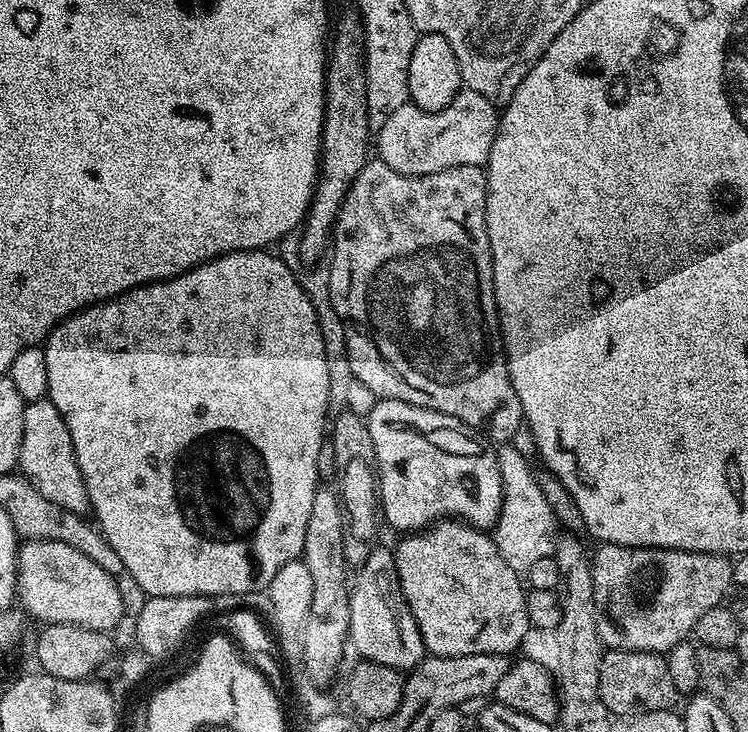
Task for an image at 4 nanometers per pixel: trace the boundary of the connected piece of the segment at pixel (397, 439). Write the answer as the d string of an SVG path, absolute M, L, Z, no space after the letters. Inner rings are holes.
M377 399L366 423L376 455L383 519L388 520L390 527L397 528L400 534L411 534L435 524L437 520L451 518L463 520L473 528L495 529L503 500L502 474L495 447L489 446L471 428L458 422L458 418L397 400Z

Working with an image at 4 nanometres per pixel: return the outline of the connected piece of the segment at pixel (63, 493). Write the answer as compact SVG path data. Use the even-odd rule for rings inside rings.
M47 398L34 400L24 405L22 446L20 447L20 462L18 468L24 479L29 480L29 482L35 486L38 490L38 494L42 494L42 498L46 498L50 502L54 502L58 506L62 506L71 512L84 514L89 511L86 486L82 482L82 470L78 470L78 462L74 454L74 442L70 442L70 430L66 426L62 414L58 414L56 407L53 406L51 400Z

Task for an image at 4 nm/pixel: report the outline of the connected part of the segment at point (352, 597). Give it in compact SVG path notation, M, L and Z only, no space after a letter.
M373 547L364 564L359 565L350 584L348 605L350 626L348 638L356 647L360 660L378 662L382 666L411 670L426 659L422 634L410 614L410 606L402 594L402 586L396 569L396 554L391 547Z

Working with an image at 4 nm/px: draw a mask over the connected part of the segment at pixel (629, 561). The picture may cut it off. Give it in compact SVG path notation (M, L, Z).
M601 543L596 553L592 552L590 563L592 566L592 581L594 582L594 602L596 603L596 625L598 634L602 638L605 649L622 652L658 652L666 654L674 646L685 643L695 633L698 618L706 614L706 610L721 607L725 603L724 595L732 583L732 560L727 556L719 556L713 552L687 552L677 548L631 548L621 544Z

